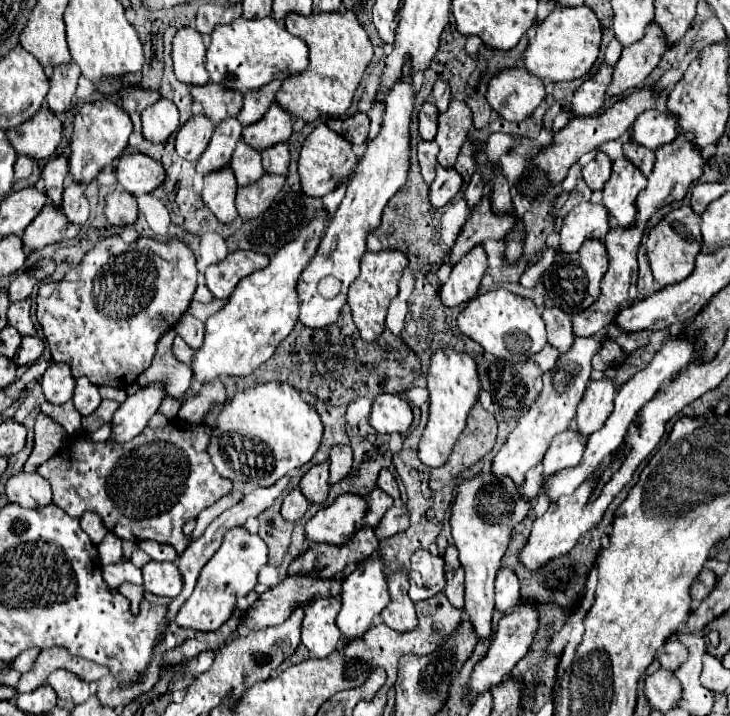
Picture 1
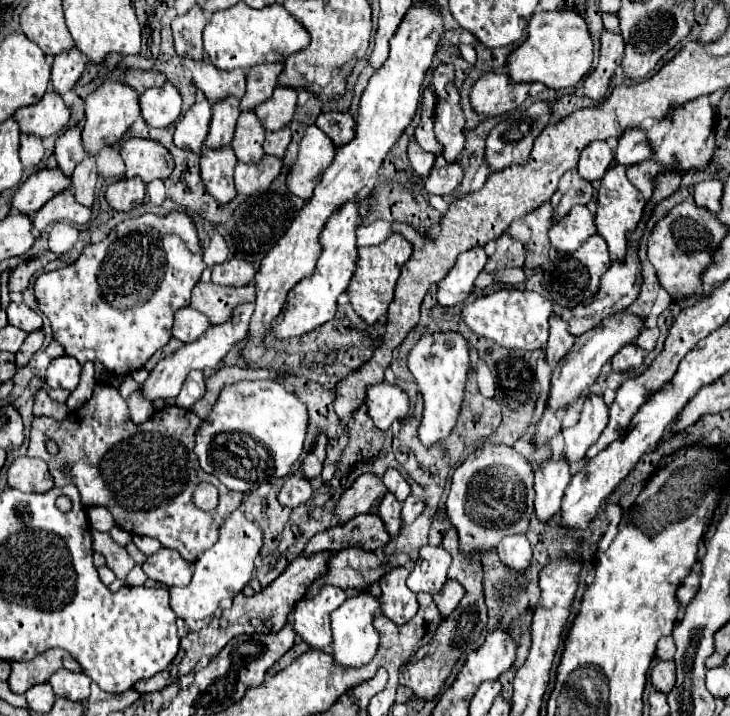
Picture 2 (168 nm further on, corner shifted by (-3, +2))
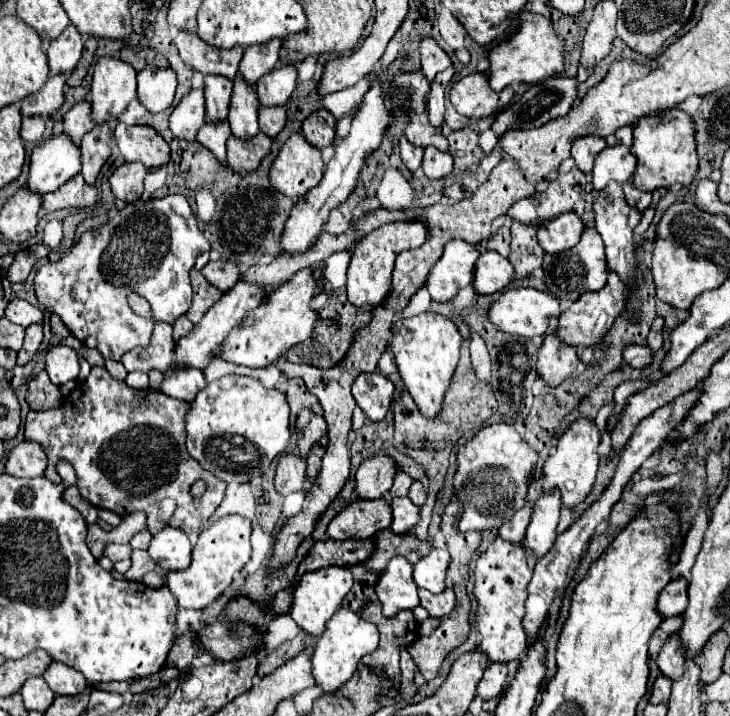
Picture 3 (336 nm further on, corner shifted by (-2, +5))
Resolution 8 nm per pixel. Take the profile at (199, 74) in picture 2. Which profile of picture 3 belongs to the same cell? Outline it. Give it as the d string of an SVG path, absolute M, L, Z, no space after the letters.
M177 32L175 46L179 48L181 60L189 62L191 68L203 76L225 76L229 80L235 80L239 62L243 58L243 50L213 50L213 46L201 42L195 32Z

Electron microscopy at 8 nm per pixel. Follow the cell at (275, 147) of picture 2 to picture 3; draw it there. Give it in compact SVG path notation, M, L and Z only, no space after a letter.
M261 106L259 108L259 128L269 138L275 138L285 128L285 122L287 122L287 114L283 106L277 106L277 108Z

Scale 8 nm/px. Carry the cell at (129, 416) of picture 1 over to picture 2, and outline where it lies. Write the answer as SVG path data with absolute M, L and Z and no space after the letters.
M246 303L246 305L238 305L238 309L234 309L230 321L226 323L220 323L220 325L212 325L202 339L198 341L192 341L192 343L184 343L184 347L180 347L176 353L164 357L156 367L154 371L150 373L150 377L146 379L146 383L142 385L142 391L148 399L156 401L158 397L160 399L168 399L168 397L176 397L180 393L180 387L186 379L186 375L192 371L192 369L214 369L222 359L224 355L234 347L238 345L246 335L248 335L248 325L250 325L250 317L254 313L254 303Z

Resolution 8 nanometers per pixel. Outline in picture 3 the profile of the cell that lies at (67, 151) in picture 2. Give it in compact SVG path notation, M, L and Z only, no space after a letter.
M87 102L75 104L65 116L63 116L63 132L73 140L75 146L81 144L81 138L93 128L91 122L91 106Z

